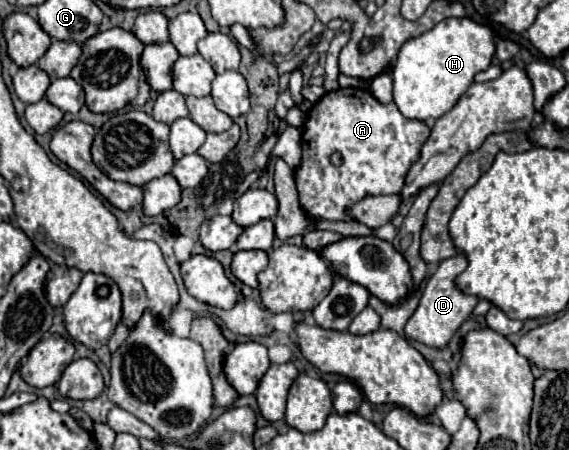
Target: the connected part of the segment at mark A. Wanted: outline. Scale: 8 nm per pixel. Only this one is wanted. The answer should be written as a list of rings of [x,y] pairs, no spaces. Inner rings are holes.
[[[339,88],[335,92],[327,92],[313,108],[307,112],[305,132],[303,132],[303,162],[295,170],[297,190],[301,206],[307,210],[311,218],[327,218],[327,220],[349,220],[347,208],[365,198],[377,194],[397,194],[405,184],[405,174],[419,158],[419,150],[429,136],[429,126],[423,120],[405,118],[393,102],[381,104],[363,88]],[[333,152],[343,154],[343,164],[333,166],[329,156]]]

